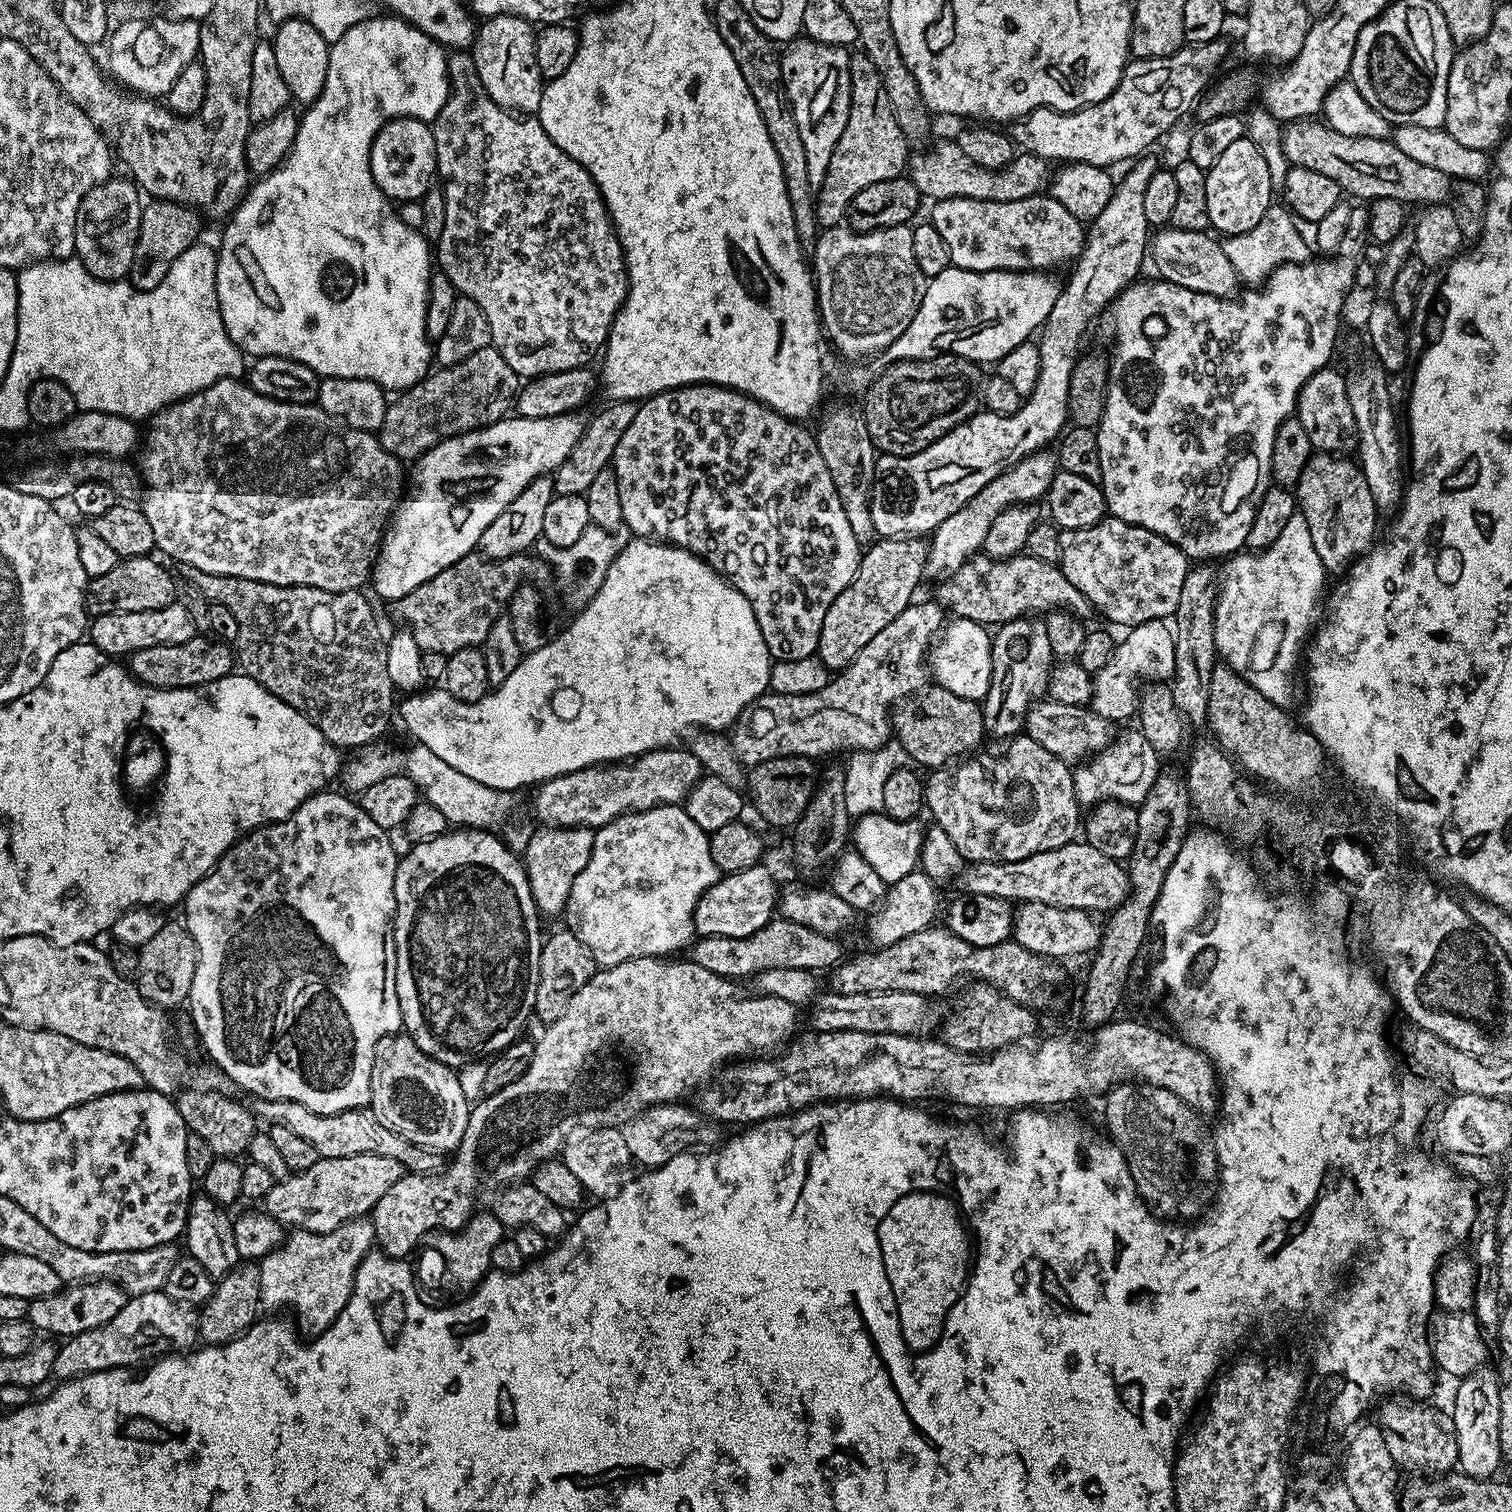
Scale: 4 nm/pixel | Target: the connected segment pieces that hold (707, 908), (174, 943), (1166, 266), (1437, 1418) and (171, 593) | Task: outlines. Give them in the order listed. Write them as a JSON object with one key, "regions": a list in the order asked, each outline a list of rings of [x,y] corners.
{"regions":[[[[761,862],[750,866],[750,870],[738,870],[721,875],[710,890],[698,898],[698,906],[694,906],[694,926],[696,936],[721,936],[722,938],[746,938],[754,934],[754,930],[762,930],[774,919],[778,908],[778,884]]],[[[164,923],[162,930],[158,930],[158,934],[154,934],[154,938],[150,938],[150,942],[146,942],[138,951],[140,961],[135,983],[148,1003],[156,1005],[161,1010],[183,1005],[190,994],[190,986],[194,982],[194,970],[198,966],[198,950],[194,938],[183,923]]],[[[1164,226],[1160,232],[1151,237],[1150,260],[1156,263],[1156,268],[1163,279],[1171,284],[1186,286],[1190,290],[1198,290],[1202,294],[1211,296],[1231,297],[1238,285],[1238,277],[1234,266],[1226,258],[1223,243],[1215,235],[1208,236],[1207,231],[1191,232],[1178,230],[1171,226]]],[[[1384,1398],[1379,1401],[1380,1409],[1376,1412],[1375,1423],[1380,1429],[1386,1442],[1386,1450],[1390,1450],[1390,1458],[1394,1458],[1397,1469],[1404,1468],[1408,1474],[1443,1474],[1457,1467],[1458,1442],[1456,1441],[1455,1426],[1451,1415],[1440,1408],[1431,1408],[1428,1402],[1417,1402],[1412,1398]]],[[[152,556],[117,559],[114,570],[91,577],[86,597],[89,613],[101,616],[111,612],[141,612],[170,606],[176,599],[177,577],[172,577]]]]}

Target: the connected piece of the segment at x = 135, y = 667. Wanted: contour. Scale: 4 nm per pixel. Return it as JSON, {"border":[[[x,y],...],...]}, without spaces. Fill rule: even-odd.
{"border":[[[208,634],[191,636],[186,642],[150,646],[127,657],[126,667],[135,680],[155,688],[197,688],[234,672],[234,652],[225,641]]]}

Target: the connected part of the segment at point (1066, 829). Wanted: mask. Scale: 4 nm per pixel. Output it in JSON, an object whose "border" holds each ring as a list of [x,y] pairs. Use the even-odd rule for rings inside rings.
{"border":[[[1026,734],[1009,739],[1006,747],[1008,749],[1001,756],[984,756],[981,760],[968,758],[960,762],[965,764],[957,763],[955,766],[935,769],[929,775],[932,777],[927,777],[924,789],[927,811],[932,811],[931,819],[934,823],[942,826],[946,834],[950,834],[950,842],[958,846],[965,861],[1018,862],[1019,859],[1028,858],[1040,851],[1054,850],[1055,847],[1068,844],[1077,835],[1075,832],[1078,832],[1082,808],[1076,799],[1073,769],[1050,754],[1050,750],[1038,746],[1038,742]]]}

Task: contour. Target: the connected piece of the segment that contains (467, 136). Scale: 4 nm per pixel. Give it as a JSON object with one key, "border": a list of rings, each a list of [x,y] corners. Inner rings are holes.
{"border":[[[456,50],[448,56],[448,97],[446,98],[446,106],[442,106],[442,110],[438,113],[435,120],[431,121],[430,127],[434,134],[434,150],[436,151],[436,171],[439,179],[442,181],[444,190],[444,201],[446,202],[446,226],[442,230],[442,238],[438,241],[434,248],[434,256],[438,261],[439,271],[444,272],[450,278],[450,282],[456,287],[457,293],[466,298],[470,298],[474,302],[478,302],[478,306],[482,306],[482,314],[486,314],[486,322],[490,326],[490,334],[492,335],[491,347],[498,350],[498,354],[502,354],[502,358],[506,358],[506,362],[510,362],[510,366],[521,378],[531,378],[533,376],[545,376],[551,372],[561,372],[562,370],[574,370],[575,368],[585,367],[589,363],[588,359],[592,355],[599,353],[604,345],[608,343],[608,335],[612,329],[614,318],[620,313],[620,308],[624,305],[624,300],[628,296],[628,267],[624,261],[624,251],[620,245],[620,240],[616,236],[616,226],[612,223],[612,219],[608,216],[608,208],[604,204],[602,194],[598,190],[598,186],[594,182],[594,178],[590,178],[590,174],[578,162],[574,162],[574,158],[570,158],[570,154],[566,154],[559,148],[553,140],[546,134],[546,130],[539,122],[539,119],[533,118],[528,114],[517,114],[509,112],[508,109],[498,106],[498,102],[494,102],[494,98],[490,98],[490,94],[486,94],[486,90],[482,86],[482,82],[478,78],[478,70],[474,70],[474,62],[472,61],[472,53],[468,50]]]}

